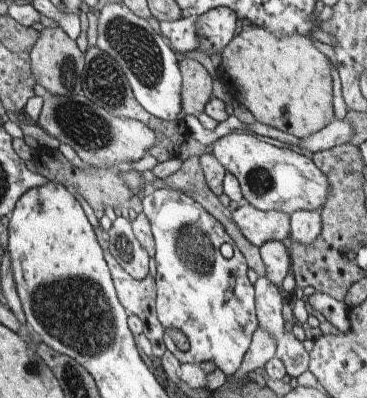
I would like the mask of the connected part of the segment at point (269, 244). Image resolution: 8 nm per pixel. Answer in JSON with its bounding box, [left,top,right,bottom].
[259,240,291,287]

